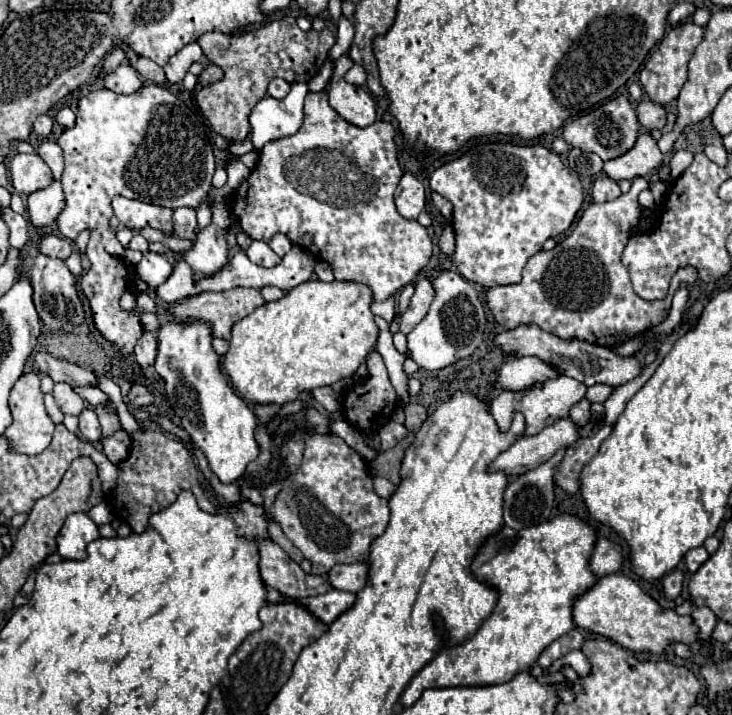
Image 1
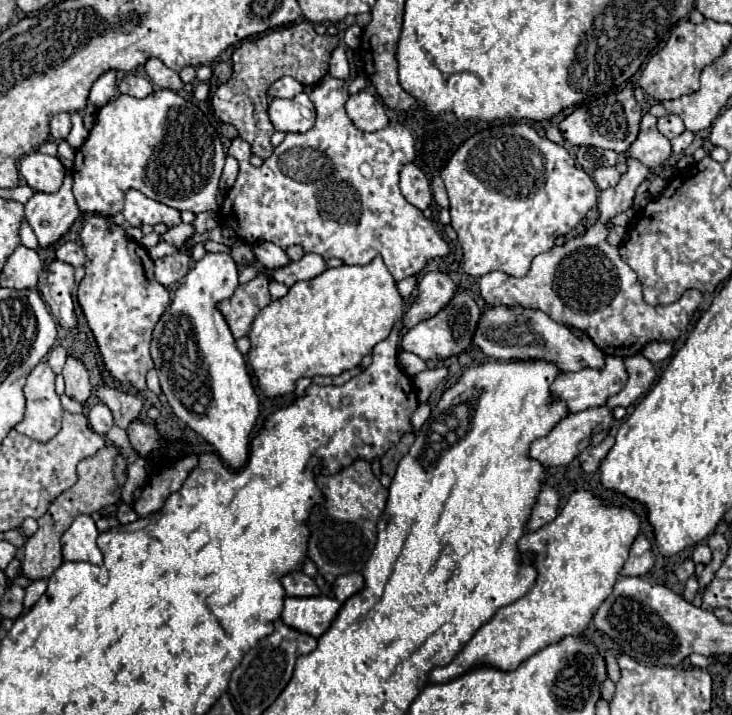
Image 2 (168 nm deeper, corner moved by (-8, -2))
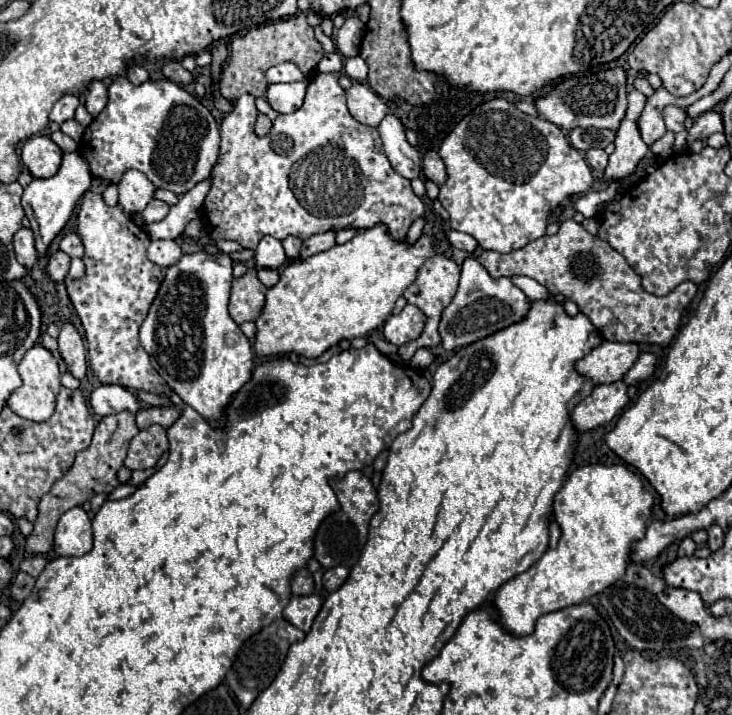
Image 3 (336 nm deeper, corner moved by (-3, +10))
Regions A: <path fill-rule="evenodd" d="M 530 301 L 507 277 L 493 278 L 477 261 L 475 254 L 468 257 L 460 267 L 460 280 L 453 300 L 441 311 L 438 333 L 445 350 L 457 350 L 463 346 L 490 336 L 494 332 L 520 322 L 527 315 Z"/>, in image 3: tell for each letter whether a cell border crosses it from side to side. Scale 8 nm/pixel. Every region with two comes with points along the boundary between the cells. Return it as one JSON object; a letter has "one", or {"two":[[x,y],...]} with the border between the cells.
{"A":"one"}

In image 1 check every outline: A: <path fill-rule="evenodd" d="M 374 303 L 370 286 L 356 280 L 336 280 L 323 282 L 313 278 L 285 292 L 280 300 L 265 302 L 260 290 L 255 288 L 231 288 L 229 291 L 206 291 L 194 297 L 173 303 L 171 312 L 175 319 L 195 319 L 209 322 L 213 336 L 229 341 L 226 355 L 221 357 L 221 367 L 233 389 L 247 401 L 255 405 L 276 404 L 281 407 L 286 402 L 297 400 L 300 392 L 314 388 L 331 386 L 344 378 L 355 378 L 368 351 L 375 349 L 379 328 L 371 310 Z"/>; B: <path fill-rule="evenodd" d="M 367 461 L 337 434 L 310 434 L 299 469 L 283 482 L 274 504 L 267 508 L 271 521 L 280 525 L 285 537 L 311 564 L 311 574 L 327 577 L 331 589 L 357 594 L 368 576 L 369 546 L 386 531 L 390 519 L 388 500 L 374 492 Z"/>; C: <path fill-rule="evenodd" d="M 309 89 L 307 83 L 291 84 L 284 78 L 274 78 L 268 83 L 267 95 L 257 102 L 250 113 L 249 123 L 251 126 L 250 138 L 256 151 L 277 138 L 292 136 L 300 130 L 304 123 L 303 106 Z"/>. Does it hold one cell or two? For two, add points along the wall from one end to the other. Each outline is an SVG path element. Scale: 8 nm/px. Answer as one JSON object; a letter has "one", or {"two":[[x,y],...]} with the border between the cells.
{"A":{"two":[[265,302],[242,317],[231,328],[229,340]]},"B":{"two":[[366,562],[337,563],[327,573],[327,576]]},"C":{"two":[[291,85],[287,94],[281,99],[267,95]]}}

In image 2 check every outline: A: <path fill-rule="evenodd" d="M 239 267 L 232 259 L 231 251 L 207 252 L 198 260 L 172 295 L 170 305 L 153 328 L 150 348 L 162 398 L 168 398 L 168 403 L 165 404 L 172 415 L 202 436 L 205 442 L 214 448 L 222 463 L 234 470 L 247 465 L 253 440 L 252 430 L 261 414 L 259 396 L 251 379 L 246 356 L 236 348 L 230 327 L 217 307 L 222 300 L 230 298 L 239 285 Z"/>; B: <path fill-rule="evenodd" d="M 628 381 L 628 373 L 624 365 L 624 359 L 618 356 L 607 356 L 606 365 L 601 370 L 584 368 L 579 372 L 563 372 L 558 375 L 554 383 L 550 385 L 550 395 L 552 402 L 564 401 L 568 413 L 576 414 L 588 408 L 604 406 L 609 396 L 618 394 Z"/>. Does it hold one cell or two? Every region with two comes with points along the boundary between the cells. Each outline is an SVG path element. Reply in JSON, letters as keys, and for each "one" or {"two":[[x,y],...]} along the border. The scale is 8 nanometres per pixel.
{"A":"one","B":"one"}

